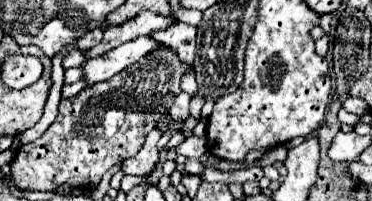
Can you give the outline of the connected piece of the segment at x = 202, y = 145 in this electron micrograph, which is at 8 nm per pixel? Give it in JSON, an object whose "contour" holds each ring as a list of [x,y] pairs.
{"contour":[[[197,136],[185,138],[185,142],[177,148],[177,154],[185,158],[201,158],[205,152],[207,152],[207,138],[197,138]]]}

